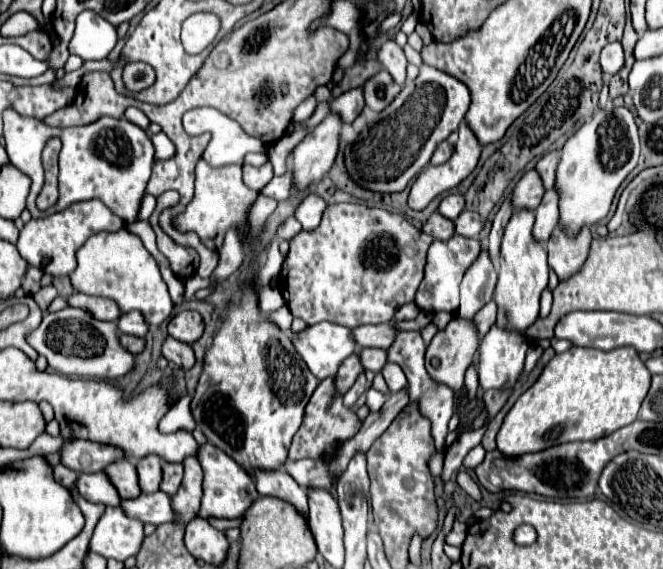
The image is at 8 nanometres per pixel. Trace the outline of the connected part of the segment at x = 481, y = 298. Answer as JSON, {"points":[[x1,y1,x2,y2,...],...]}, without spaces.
{"points":[[482,245,478,259,466,269,460,283,460,309,458,315,472,319,492,297,496,287,496,267,490,261,488,247]]}

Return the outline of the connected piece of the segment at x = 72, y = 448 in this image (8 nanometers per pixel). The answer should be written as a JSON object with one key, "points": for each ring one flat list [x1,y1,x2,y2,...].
{"points":[[86,439,66,441,60,447,62,465,76,473,98,473,116,459,122,459,120,449,94,443,94,441,86,441]]}

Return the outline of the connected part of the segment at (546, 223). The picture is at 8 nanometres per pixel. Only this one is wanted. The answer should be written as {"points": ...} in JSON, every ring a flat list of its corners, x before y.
{"points":[[552,187,544,193,544,199,540,207,536,209,536,225,534,225,534,237,542,243,548,241,552,231,558,227,558,191]]}

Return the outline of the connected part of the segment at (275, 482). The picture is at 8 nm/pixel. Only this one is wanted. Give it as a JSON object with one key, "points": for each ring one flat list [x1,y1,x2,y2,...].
{"points":[[254,471,254,479,262,497,282,497,308,519,308,493,286,471]]}

